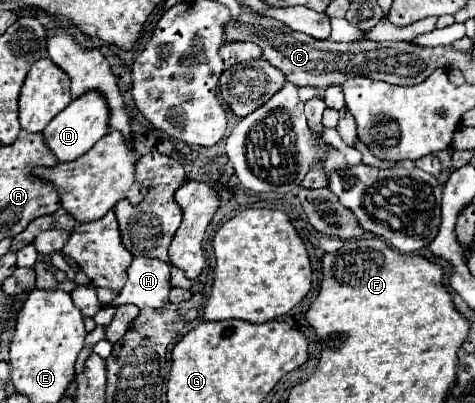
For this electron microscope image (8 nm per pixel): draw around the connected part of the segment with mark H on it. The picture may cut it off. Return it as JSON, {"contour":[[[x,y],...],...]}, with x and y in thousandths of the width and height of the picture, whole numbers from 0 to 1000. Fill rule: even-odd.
{"contour":[[[282,638],[269,663],[269,702],[244,737],[244,762],[278,752],[295,767],[341,762],[358,727],[358,658],[333,643]]]}

